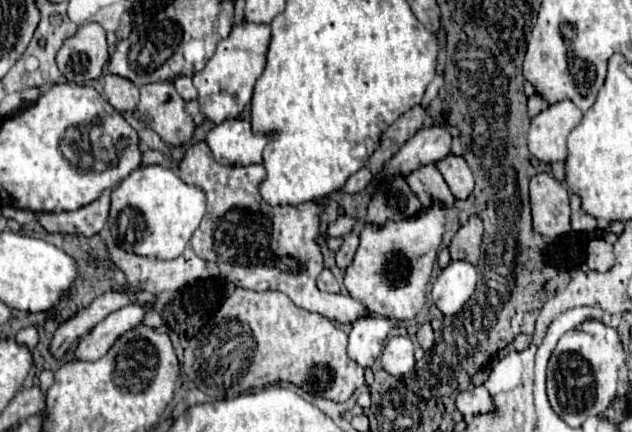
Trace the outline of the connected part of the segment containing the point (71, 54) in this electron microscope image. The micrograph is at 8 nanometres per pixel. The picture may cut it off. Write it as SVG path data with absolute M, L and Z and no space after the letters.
M84 24L76 36L58 50L56 64L68 82L86 84L98 80L108 62L106 32L100 24Z

